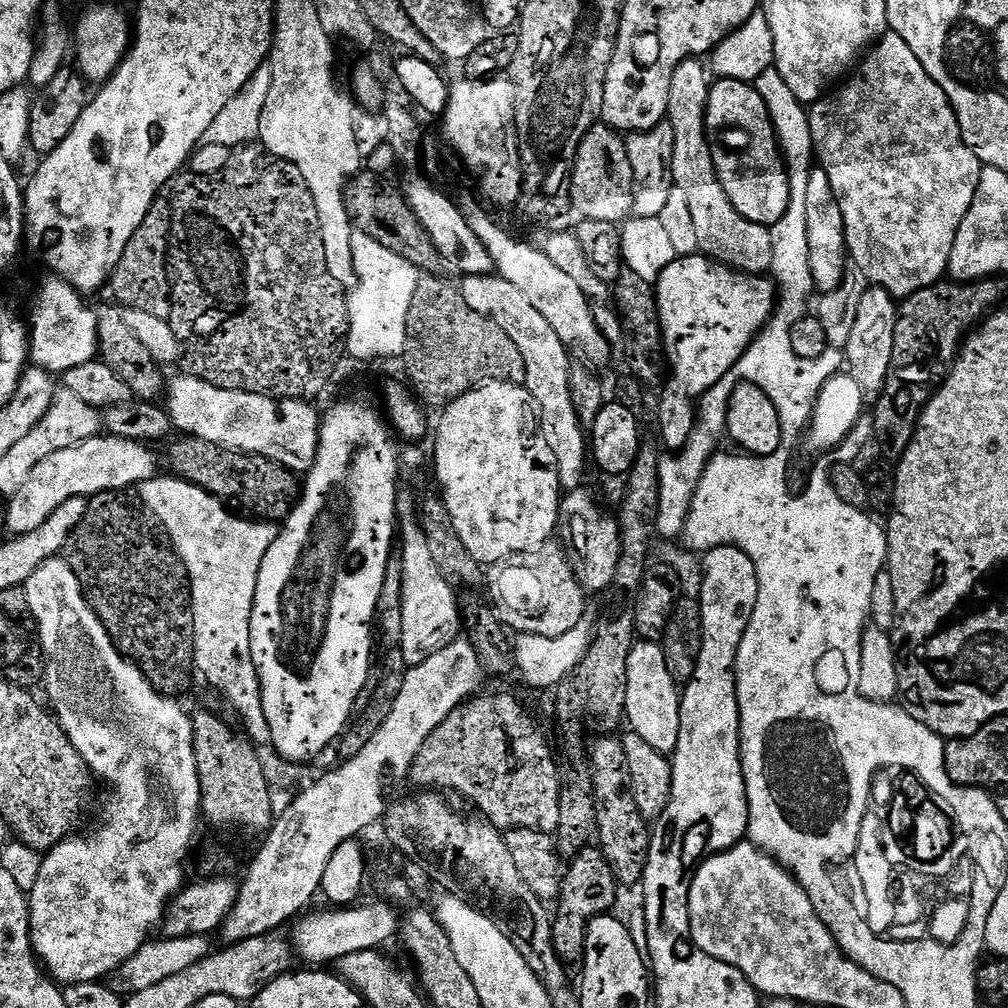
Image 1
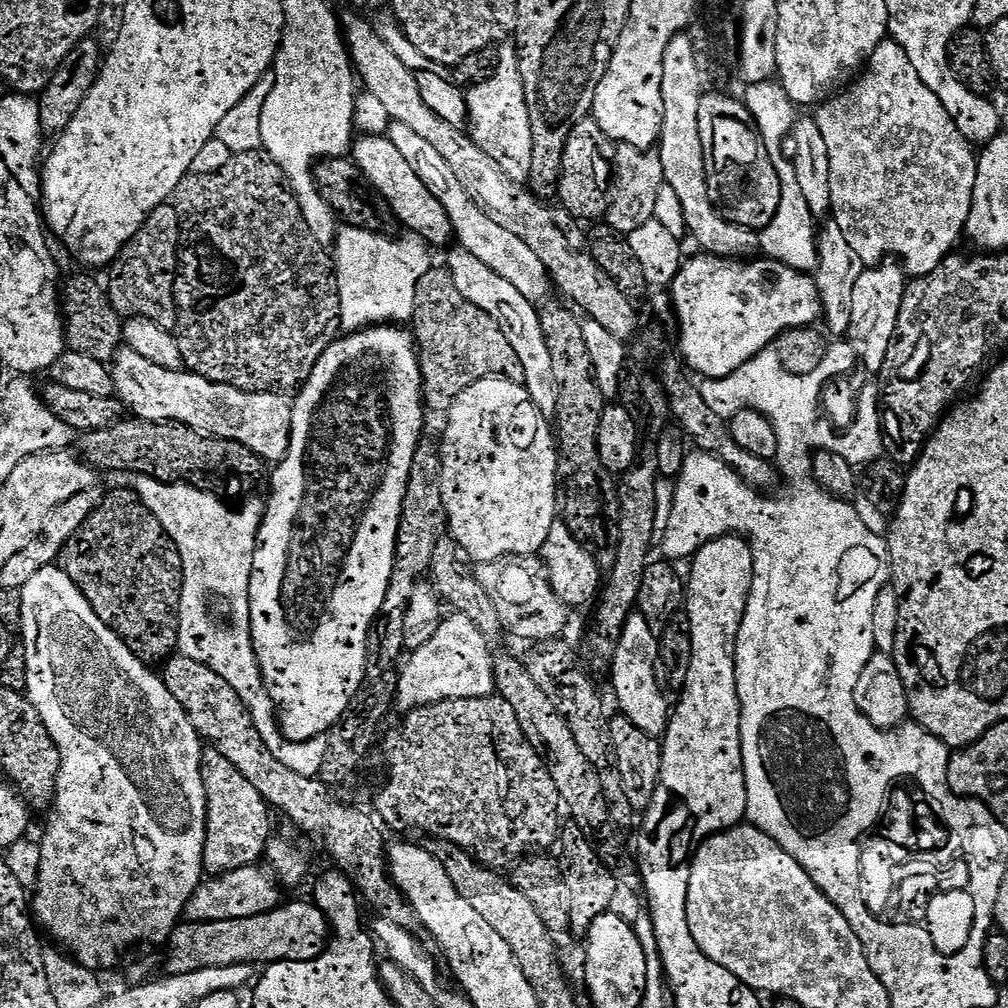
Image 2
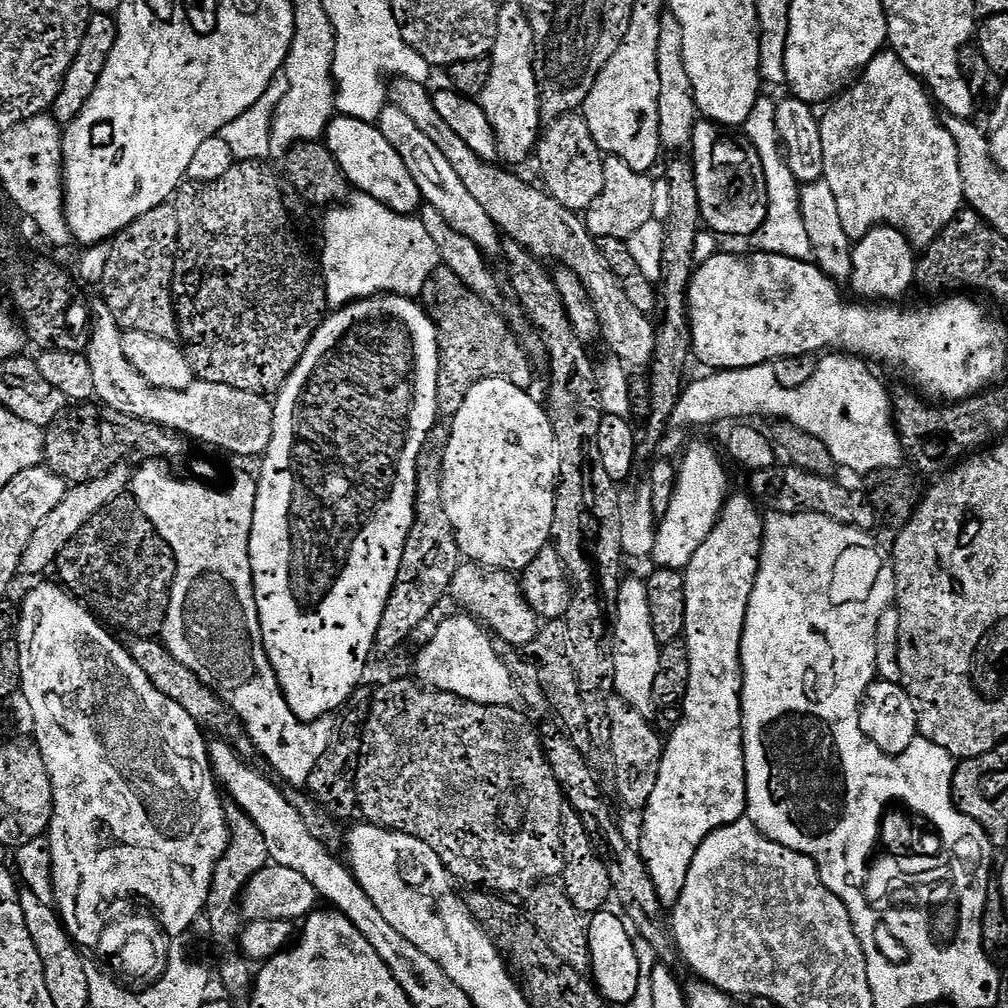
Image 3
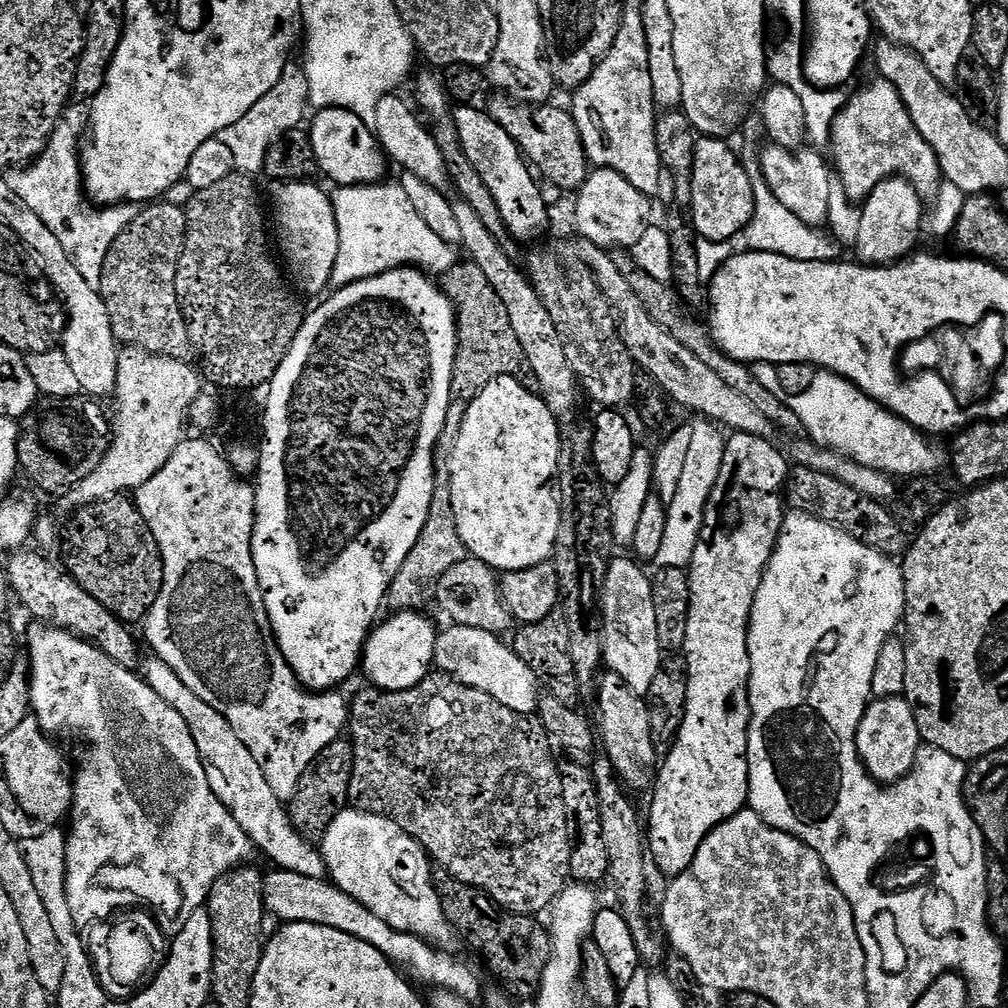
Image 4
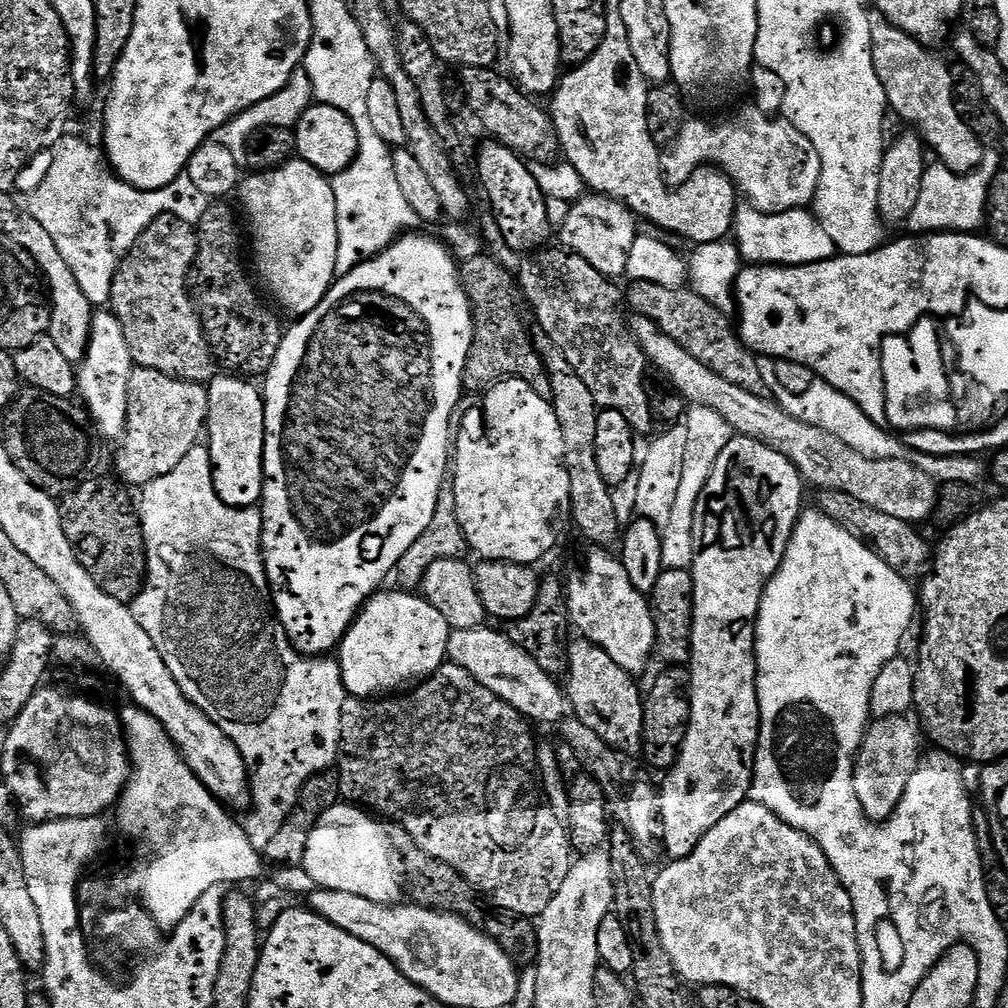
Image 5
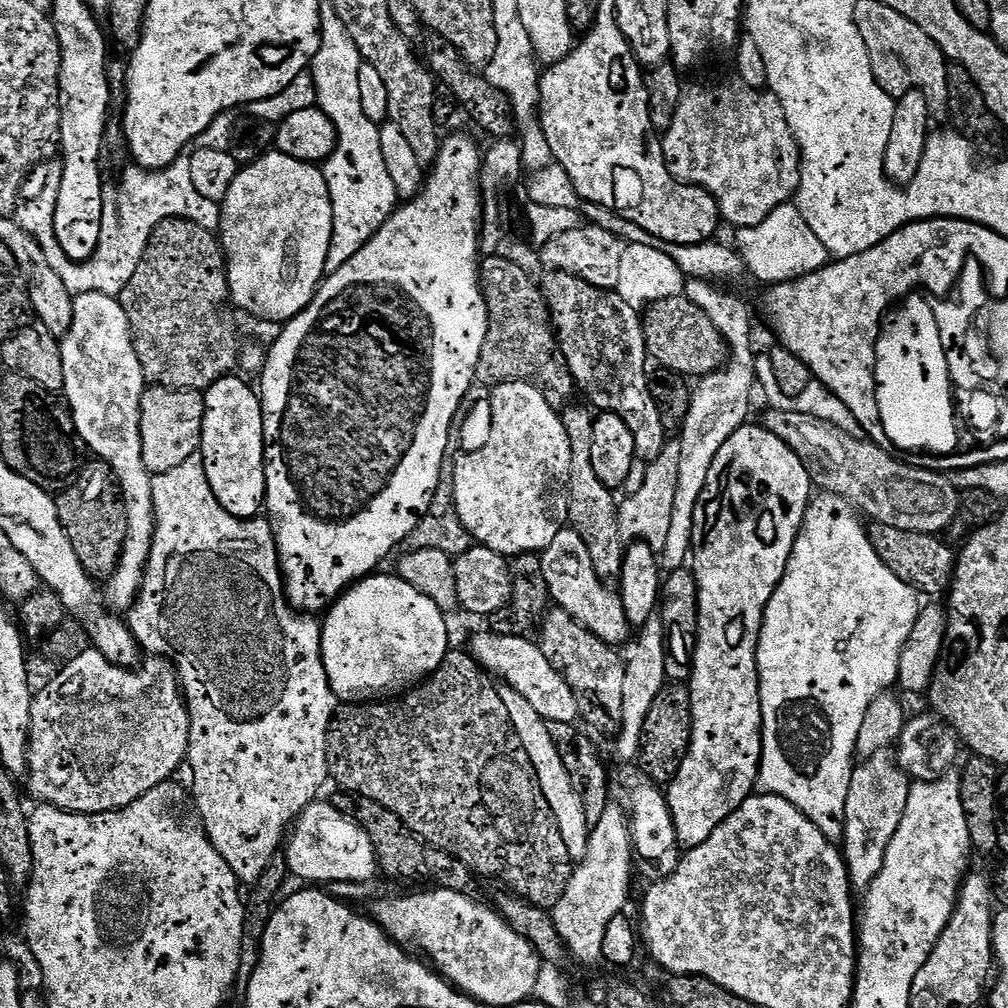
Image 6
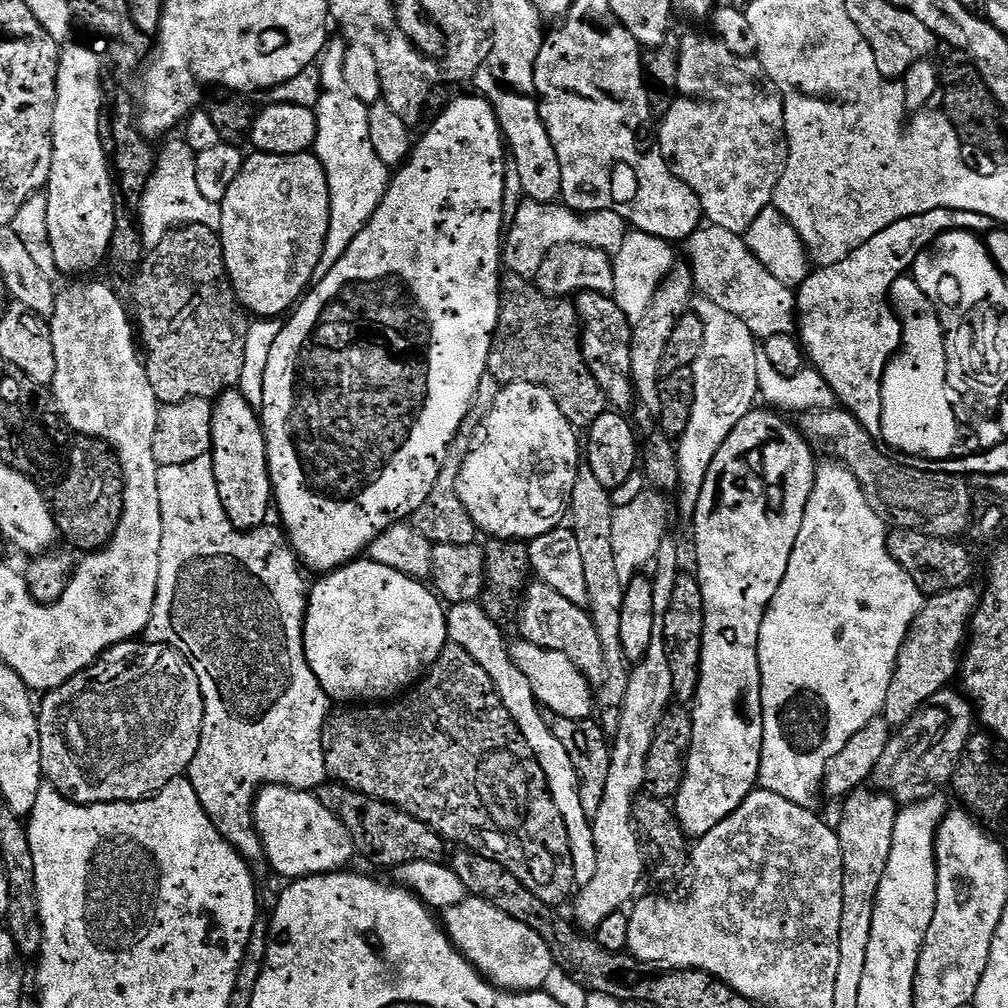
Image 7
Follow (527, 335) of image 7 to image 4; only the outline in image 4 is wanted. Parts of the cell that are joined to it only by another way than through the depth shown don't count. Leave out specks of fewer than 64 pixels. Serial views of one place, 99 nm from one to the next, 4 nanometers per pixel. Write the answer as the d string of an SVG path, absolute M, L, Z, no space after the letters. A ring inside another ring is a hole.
M458 262L439 277L438 287L456 310L456 361L452 371L453 397L465 402L473 400L487 384L494 382L494 378L519 377L520 372L524 375L522 382L525 386L535 389L536 379L534 374L528 371L526 354L522 354L522 345L514 335L513 328L510 327L510 314L506 314L506 306L502 306L502 298L498 298L494 286L486 282L486 274L482 274L482 270L478 270L478 266L474 263Z

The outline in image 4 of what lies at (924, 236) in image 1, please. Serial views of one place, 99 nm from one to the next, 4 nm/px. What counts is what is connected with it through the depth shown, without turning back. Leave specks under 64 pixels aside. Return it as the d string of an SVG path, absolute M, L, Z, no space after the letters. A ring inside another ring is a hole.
M876 78L873 84L868 84L856 97L849 99L844 109L836 115L832 123L832 139L830 141L831 159L838 182L843 185L846 194L853 202L863 202L883 180L892 176L901 176L908 180L920 192L921 197L928 198L939 189L942 183L940 163L934 150L918 134L914 122L910 122L910 114L898 94L898 90L890 82Z

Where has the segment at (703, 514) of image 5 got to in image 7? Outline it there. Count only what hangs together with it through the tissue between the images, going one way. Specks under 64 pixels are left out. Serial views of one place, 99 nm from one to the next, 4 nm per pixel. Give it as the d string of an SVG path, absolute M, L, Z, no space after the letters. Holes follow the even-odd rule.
M753 410L734 426L734 430L722 442L718 454L714 454L714 462L710 462L710 470L706 470L706 482L702 486L702 494L698 498L696 513L690 518L692 532L696 535L696 564L695 575L702 586L702 602L704 603L704 637L702 638L702 654L700 655L700 685L696 691L696 698L691 705L692 725L694 734L692 735L692 745L688 751L688 764L684 767L684 781L674 798L674 811L676 821L680 823L680 829L689 838L699 838L710 834L718 822L730 818L738 806L757 787L760 779L760 751L764 741L764 707L762 706L762 678L760 677L760 663L758 662L758 638L760 637L760 627L762 618L774 598L778 594L778 586L782 586L782 578L786 578L786 566L790 566L790 554L794 554L794 542L798 542L798 530L802 530L802 518L806 510L806 502L812 493L812 487L816 481L818 471L818 460L814 455L811 444L805 440L800 433L799 427L792 424L779 411L765 410L759 412Z

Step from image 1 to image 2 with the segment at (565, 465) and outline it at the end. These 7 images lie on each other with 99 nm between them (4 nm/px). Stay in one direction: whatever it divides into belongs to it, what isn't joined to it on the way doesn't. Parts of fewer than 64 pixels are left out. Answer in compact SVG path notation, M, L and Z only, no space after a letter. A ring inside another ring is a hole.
M459 246L453 247L449 254L446 267L454 278L454 286L458 286L458 294L466 298L478 310L486 310L494 322L506 334L506 342L514 346L514 354L518 354L518 362L522 362L523 386L530 398L538 406L540 415L545 418L556 414L556 383L554 382L554 365L550 363L550 346L546 346L546 334L542 334L542 322L537 305L531 300L522 298L518 289L510 286L506 278L494 274L490 266L484 265L474 254L470 254Z

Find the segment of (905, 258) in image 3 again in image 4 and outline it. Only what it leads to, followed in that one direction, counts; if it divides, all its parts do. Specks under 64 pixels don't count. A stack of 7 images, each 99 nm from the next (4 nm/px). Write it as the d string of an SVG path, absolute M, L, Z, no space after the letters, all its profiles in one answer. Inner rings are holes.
M901 176L883 180L860 208L855 259L869 266L883 266L903 260L917 251L916 243L920 240L920 232L922 236L925 224L926 204L911 182Z

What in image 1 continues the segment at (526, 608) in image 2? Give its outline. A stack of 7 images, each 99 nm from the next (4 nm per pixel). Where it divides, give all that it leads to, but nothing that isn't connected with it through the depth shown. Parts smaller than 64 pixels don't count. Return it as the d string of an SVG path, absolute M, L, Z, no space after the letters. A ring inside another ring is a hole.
M549 542L532 552L521 552L518 556L509 556L503 563L491 565L486 572L486 584L487 580L488 592L492 595L491 607L500 617L500 623L504 625L505 629L511 630L513 633L558 638L562 634L574 630L574 626L578 626L578 622L585 619L584 599L586 599L586 593L576 581L576 575L572 573L572 561L569 553L559 543Z

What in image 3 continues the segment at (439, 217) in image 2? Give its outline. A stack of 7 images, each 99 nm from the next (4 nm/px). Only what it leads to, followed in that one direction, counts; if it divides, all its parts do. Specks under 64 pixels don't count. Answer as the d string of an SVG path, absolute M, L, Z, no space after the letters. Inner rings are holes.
M333 115L326 133L328 150L335 158L340 173L348 179L349 185L357 193L374 198L403 216L419 213L422 197L418 190L418 182L406 170L406 162L402 162L398 150L386 142L376 124L367 124L349 116Z

